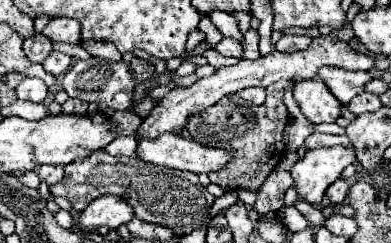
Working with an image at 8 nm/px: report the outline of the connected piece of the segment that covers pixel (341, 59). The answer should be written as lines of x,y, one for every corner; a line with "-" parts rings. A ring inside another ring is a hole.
331,36
313,38
311,46
307,50
301,50
301,52
291,52
291,54
287,54
287,52
271,52
271,54
261,56
257,60
245,60
243,58
235,66
217,68
215,74
199,78
189,88
175,88
175,90
171,90
151,110
151,114
145,118
145,122
139,128
137,136
159,136
163,132
181,134
187,116
205,110
207,106
219,102
223,96
227,96
231,92
237,92
237,90
247,88
247,86
263,86
263,88
267,88
269,84
273,84
277,80
295,80
295,82
299,82
301,78
309,80
309,78
315,78
315,72
317,72
319,66
337,66
337,68
345,68
345,70
371,70
375,66
375,60
369,54
357,52
349,42
341,42
337,38
333,42

